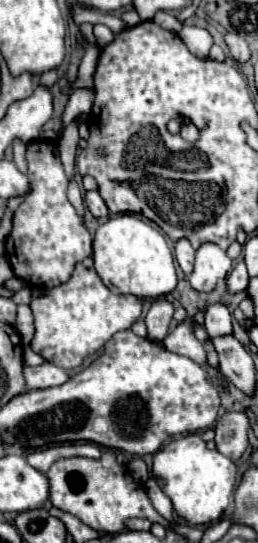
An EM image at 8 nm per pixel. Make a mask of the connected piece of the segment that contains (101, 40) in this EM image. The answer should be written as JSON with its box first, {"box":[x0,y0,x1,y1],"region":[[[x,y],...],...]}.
{"box":[94,25,114,47],"region":[[[94,25],[94,35],[96,35],[96,43],[100,47],[108,45],[112,41],[112,37],[114,37],[114,33],[106,25]]]}

